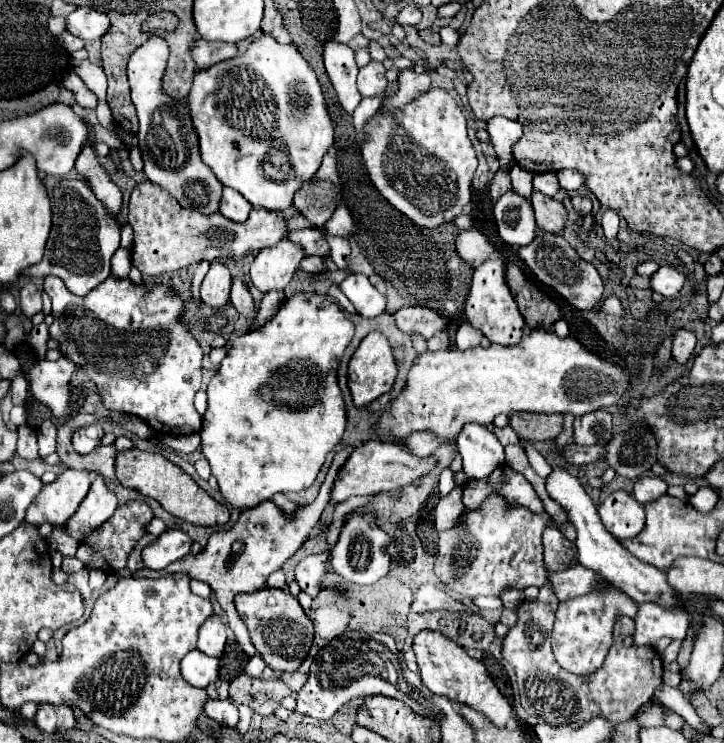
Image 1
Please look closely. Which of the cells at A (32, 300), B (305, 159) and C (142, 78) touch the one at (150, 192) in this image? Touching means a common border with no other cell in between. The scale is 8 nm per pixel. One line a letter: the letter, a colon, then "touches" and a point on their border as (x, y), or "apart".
A: apart
B: touches (267, 209)
C: touches (177, 200)

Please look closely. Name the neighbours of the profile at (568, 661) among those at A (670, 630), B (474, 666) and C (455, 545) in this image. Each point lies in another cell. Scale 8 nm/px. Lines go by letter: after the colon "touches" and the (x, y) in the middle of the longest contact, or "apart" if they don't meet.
A: touches (637, 611)
B: apart
C: touches (582, 595)

